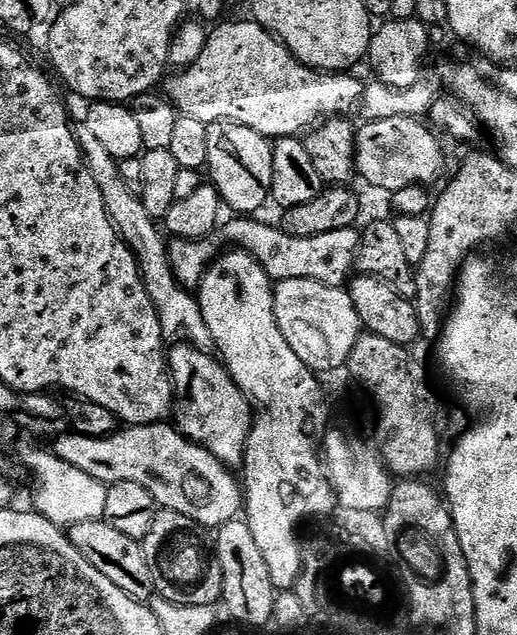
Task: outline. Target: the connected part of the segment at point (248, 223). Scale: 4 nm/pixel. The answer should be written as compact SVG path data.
M234 218L226 228L226 236L234 243L231 245L255 256L271 281L304 278L340 288L355 271L354 259L358 253L360 235L357 227L328 230L328 234L316 234L312 238L296 238L281 226L274 225L273 228L262 220L254 219L258 218Z

